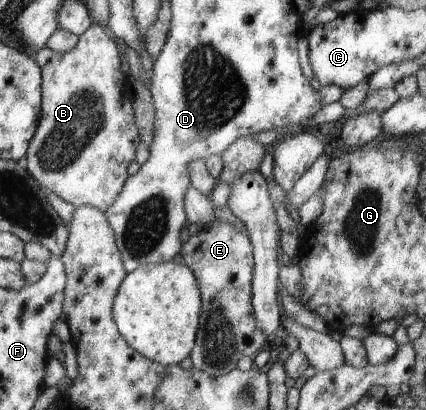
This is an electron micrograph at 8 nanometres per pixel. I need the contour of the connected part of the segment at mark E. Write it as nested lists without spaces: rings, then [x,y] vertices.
[[[218,219],[184,242],[180,256],[195,273],[201,294],[199,327],[190,354],[193,368],[217,377],[236,369],[236,363],[243,356],[254,359],[254,354],[262,350],[266,335],[255,323],[251,303],[255,259],[250,237]]]

